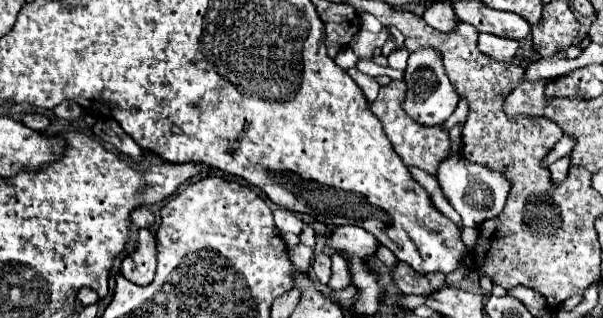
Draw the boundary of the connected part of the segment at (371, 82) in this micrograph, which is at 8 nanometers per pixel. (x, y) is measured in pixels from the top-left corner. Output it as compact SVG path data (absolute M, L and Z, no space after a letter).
M350 68L350 70L348 70L348 74L350 74L350 76L352 76L352 80L362 88L362 92L364 92L364 96L366 96L366 100L368 100L368 102L376 100L380 86L378 86L378 82L376 82L372 76L362 74L358 68Z

